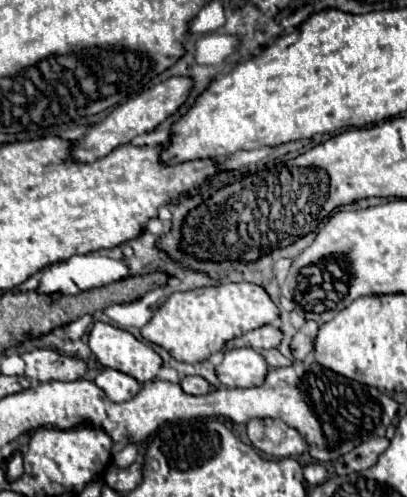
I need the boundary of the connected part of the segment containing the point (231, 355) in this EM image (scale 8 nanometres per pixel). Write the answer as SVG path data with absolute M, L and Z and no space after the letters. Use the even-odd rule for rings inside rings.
M253 348L229 350L223 362L215 368L219 382L225 388L249 388L259 386L265 380L269 366L265 358Z

